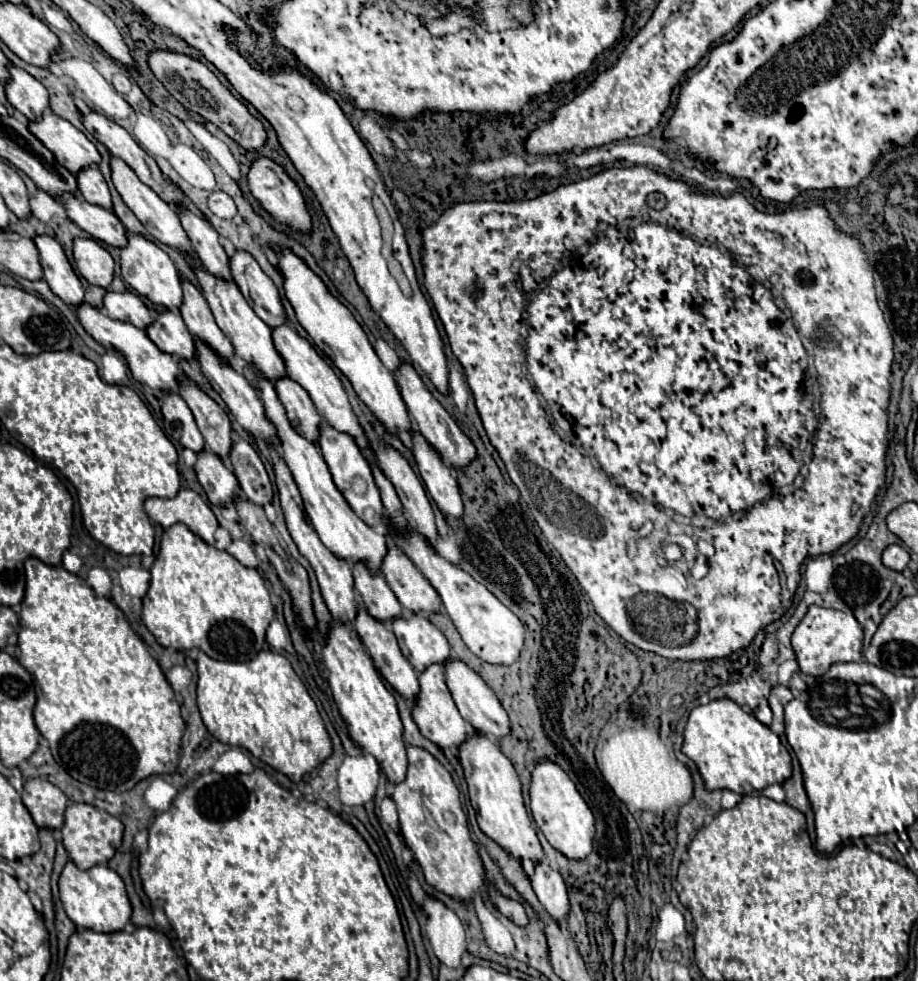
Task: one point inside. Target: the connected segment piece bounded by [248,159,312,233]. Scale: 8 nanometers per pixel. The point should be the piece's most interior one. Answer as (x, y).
(272, 188)

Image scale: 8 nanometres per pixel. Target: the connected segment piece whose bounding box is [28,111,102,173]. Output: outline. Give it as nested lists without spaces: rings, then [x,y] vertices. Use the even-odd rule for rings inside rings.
[[[50,111],[28,127],[54,153],[58,163],[72,173],[80,173],[82,169],[102,161],[96,145],[80,129]]]

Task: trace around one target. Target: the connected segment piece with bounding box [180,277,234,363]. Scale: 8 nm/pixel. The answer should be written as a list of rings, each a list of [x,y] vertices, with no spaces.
[[[182,277],[182,289],[184,289],[184,301],[182,301],[180,313],[184,317],[188,331],[194,337],[198,337],[204,345],[208,345],[220,359],[224,359],[228,363],[234,355],[234,347],[226,339],[222,329],[216,325],[214,315],[206,303],[202,291],[184,277]]]

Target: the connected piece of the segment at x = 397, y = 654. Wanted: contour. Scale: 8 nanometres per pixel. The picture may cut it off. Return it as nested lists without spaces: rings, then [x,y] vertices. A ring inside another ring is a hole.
[[[364,607],[362,611],[358,611],[358,619],[354,621],[354,627],[360,633],[366,651],[372,657],[380,675],[406,701],[416,701],[420,693],[418,675],[410,667],[410,663],[406,663],[402,651],[398,651],[398,641],[396,635],[390,631],[390,627],[382,627],[382,623],[374,623],[374,619],[370,619],[370,613]]]

